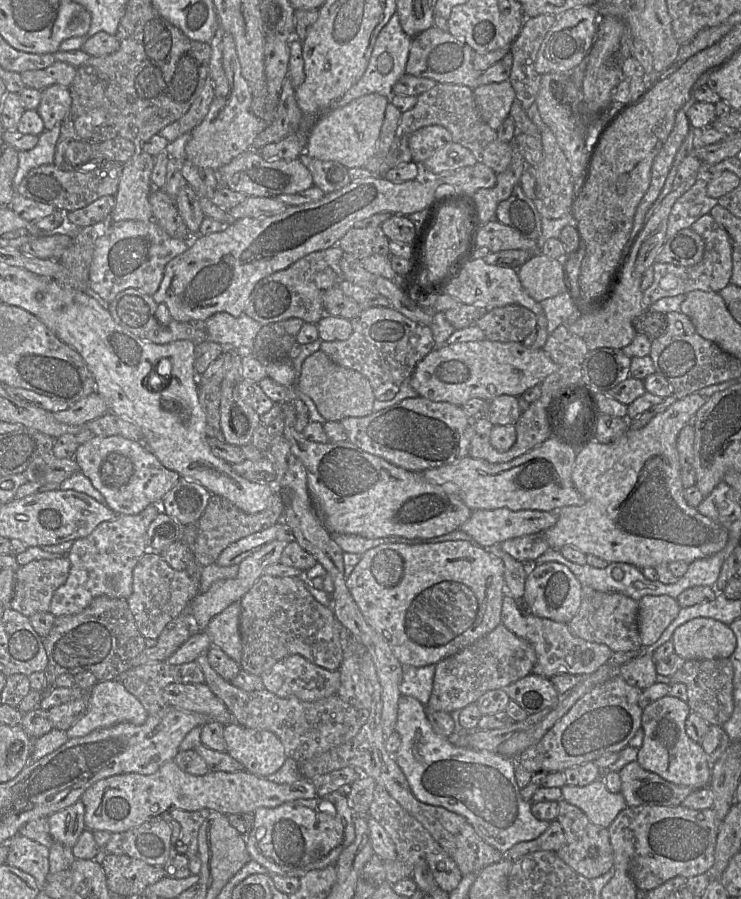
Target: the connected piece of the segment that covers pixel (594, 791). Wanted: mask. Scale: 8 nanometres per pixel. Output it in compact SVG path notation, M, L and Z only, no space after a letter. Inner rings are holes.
M601 777L586 786L566 784L561 791L561 799L582 810L592 823L605 828L628 806L621 792L609 791Z

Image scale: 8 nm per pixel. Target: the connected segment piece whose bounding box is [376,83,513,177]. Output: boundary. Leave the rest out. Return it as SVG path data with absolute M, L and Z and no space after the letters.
M437 83L432 89L422 93L417 98L416 105L402 113L394 141L376 175L384 177L390 169L411 162L410 136L416 130L430 125L440 125L448 129L454 142L468 148L477 161L492 168L497 174L507 169L512 157L512 143L500 140L497 130L492 129L483 120L474 100L473 89L458 84Z

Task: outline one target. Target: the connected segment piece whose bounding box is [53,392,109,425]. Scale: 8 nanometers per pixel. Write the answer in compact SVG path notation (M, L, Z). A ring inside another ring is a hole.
M96 392L70 405L66 410L54 412L55 419L68 425L82 425L108 413L104 399Z

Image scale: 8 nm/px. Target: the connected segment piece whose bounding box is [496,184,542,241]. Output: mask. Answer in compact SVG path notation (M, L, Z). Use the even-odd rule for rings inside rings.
M520 184L513 188L508 199L499 203L496 209L496 219L524 237L542 241L542 215L538 212L534 201L525 195Z

